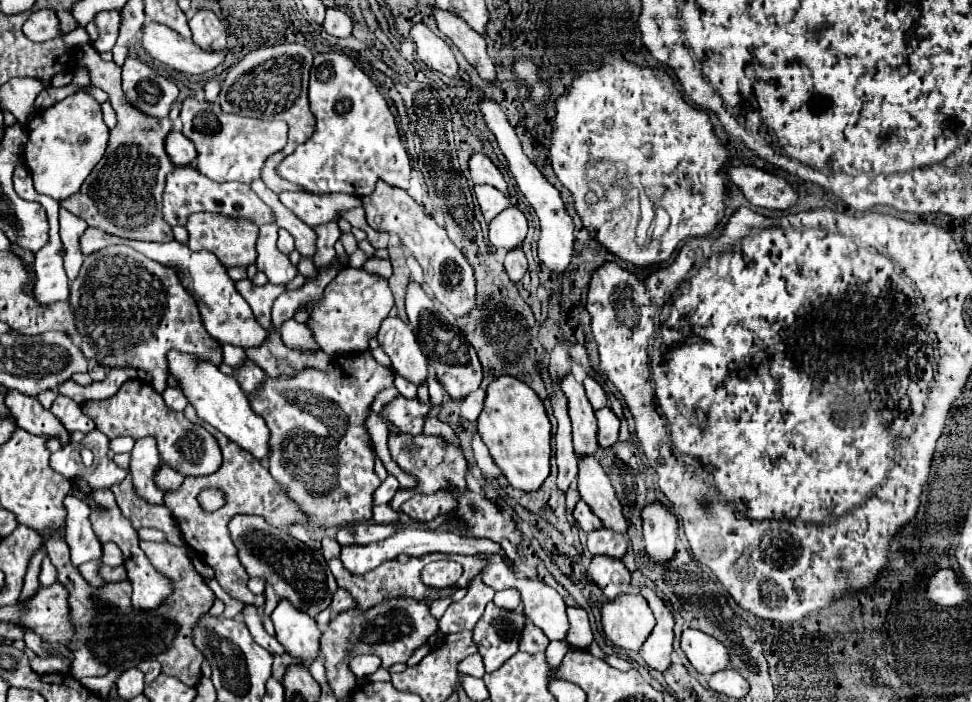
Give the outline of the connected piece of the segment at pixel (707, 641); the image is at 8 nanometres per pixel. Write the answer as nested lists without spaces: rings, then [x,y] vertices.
[[[685,629],[681,649],[701,675],[713,675],[729,665],[727,647],[699,629]]]

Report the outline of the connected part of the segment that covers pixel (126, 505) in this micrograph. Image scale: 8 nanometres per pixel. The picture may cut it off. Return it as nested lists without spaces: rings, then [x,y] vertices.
[[[129,475],[121,483],[113,485],[111,491],[123,517],[127,517],[137,531],[141,527],[157,527],[165,531],[169,543],[183,543],[169,509],[165,509],[163,505],[149,505],[145,499],[137,497],[137,493],[133,493],[133,481]]]

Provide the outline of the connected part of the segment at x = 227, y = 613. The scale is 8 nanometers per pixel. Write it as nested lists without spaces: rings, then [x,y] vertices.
[[[201,575],[203,577],[203,581],[211,587],[211,591],[215,593],[215,597],[217,599],[221,599],[223,603],[225,603],[225,611],[223,611],[223,617],[227,617],[227,619],[233,619],[237,613],[241,613],[243,611],[243,607],[245,607],[245,603],[241,603],[241,601],[237,601],[237,599],[233,599],[233,597],[229,597],[223,589],[221,589],[221,585],[215,581],[215,577],[205,577],[205,575]]]

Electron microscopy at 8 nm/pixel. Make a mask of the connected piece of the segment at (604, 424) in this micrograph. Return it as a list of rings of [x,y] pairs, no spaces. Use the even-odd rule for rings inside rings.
[[[609,407],[599,409],[595,415],[599,421],[599,431],[597,431],[599,447],[605,449],[609,445],[615,445],[617,437],[619,437],[619,419],[615,417],[615,413]]]

